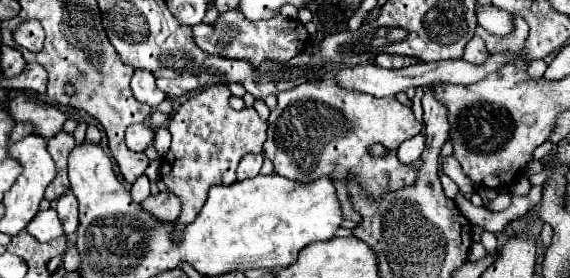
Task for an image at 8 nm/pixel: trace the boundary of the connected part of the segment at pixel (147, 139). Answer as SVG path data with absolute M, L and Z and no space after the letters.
M133 124L125 132L125 142L133 152L143 152L153 140L153 130L147 124Z

